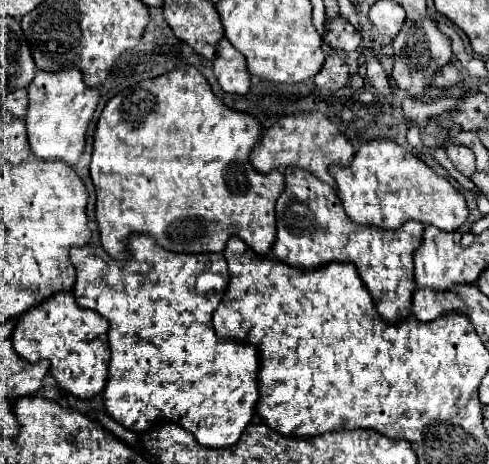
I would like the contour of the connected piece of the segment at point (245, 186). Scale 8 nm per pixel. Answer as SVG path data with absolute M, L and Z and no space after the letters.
M177 66L175 70L171 70L167 74L145 80L131 92L113 96L105 104L105 108L99 116L99 122L95 126L93 158L91 158L91 178L93 178L95 190L97 190L95 216L97 216L97 224L99 224L99 232L101 232L101 246L107 250L109 256L125 258L127 236L131 232L143 232L143 234L149 234L151 238L155 238L155 242L159 246L163 246L165 250L197 254L197 252L223 252L227 240L231 236L239 236L241 240L245 240L245 244L253 252L267 254L273 248L273 238L275 238L275 202L277 202L277 196L285 190L285 180L279 170L273 170L273 174L257 174L257 170L253 170L253 166L249 164L249 154L251 154L253 146L259 142L259 136L261 136L259 122L251 114L237 112L237 110L231 110L229 106L225 106L223 100L219 100L213 94L213 90L207 84L207 80L203 78L203 74L193 66Z

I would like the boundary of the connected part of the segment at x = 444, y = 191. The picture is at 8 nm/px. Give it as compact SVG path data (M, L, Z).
M369 140L359 146L349 166L331 166L337 194L355 224L399 228L407 220L433 224L439 230L455 232L469 210L463 194L443 176L437 176L423 160L393 140Z

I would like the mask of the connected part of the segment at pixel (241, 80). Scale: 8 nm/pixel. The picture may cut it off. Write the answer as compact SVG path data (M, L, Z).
M227 38L217 44L217 52L219 56L213 60L213 72L219 86L231 94L247 94L249 70L245 70L245 56L241 56Z

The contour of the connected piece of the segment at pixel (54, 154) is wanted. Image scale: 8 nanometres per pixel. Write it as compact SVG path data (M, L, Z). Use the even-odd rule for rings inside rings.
M75 66L57 72L37 70L27 90L29 90L29 108L25 122L31 152L43 160L61 160L69 166L75 166L79 162L79 156L83 154L85 132L97 108L99 90L85 86L83 76Z

